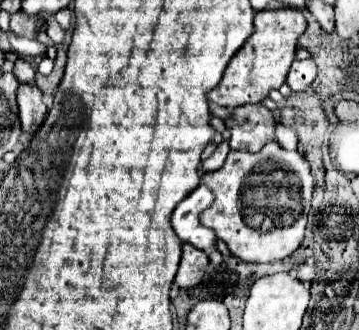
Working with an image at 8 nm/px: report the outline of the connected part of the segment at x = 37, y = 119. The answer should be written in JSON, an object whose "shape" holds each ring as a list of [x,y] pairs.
{"shape":[[[22,83],[18,87],[18,107],[20,107],[20,121],[24,133],[36,133],[42,121],[46,119],[48,107],[42,103],[42,93],[36,83]]]}

